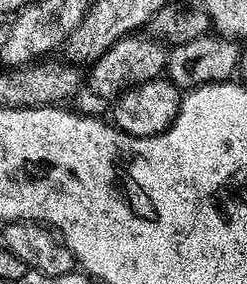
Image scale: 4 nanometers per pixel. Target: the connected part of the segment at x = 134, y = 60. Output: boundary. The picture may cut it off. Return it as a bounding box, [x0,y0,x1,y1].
[72,35,168,115]

